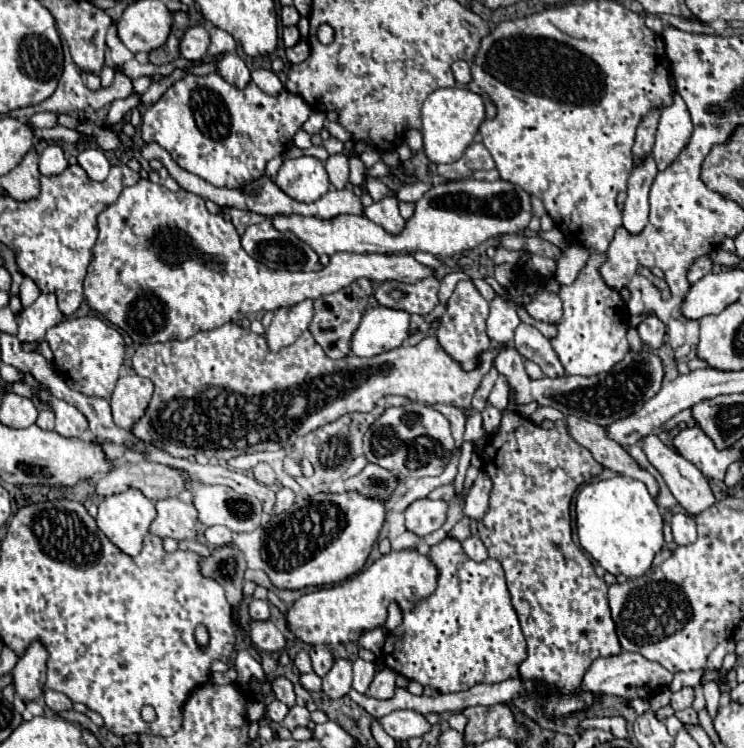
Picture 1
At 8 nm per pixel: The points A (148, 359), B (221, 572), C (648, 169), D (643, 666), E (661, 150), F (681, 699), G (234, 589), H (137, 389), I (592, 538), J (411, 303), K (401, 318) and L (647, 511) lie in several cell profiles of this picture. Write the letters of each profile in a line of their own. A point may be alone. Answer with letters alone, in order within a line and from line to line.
A
B G
C
D
E
F
H
I L
J
K

